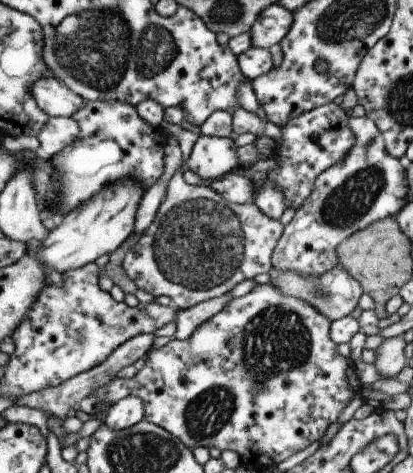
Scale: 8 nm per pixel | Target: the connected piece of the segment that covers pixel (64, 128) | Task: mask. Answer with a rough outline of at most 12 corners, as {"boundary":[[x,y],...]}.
{"boundary":[[72,117],[49,118],[36,135],[49,159],[77,137]]}

